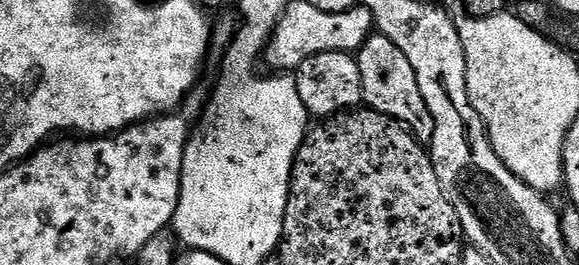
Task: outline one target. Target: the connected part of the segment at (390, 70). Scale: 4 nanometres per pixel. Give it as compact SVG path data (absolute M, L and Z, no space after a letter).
M373 34L367 39L357 53L361 70L361 86L363 87L363 104L370 111L380 112L402 124L420 144L430 145L433 138L433 114L429 114L429 106L425 106L425 98L421 98L421 86L417 86L417 74L413 74L413 66L409 66L409 58L389 42L389 38Z

